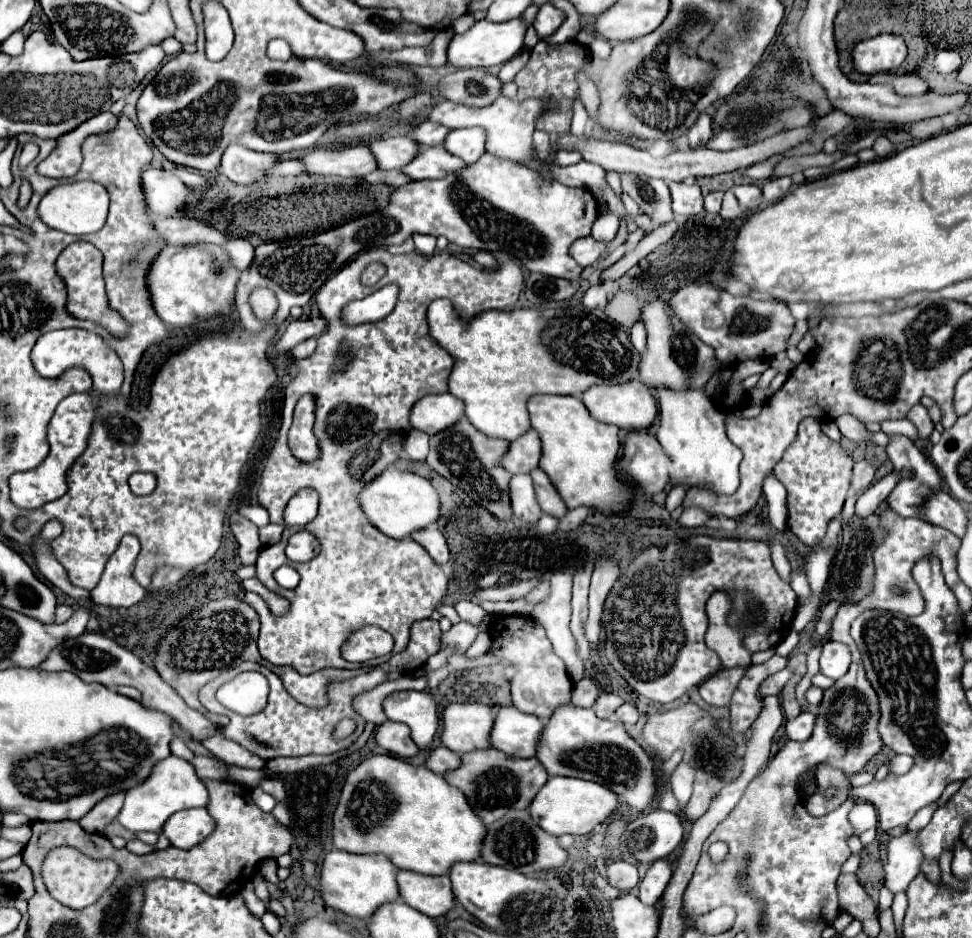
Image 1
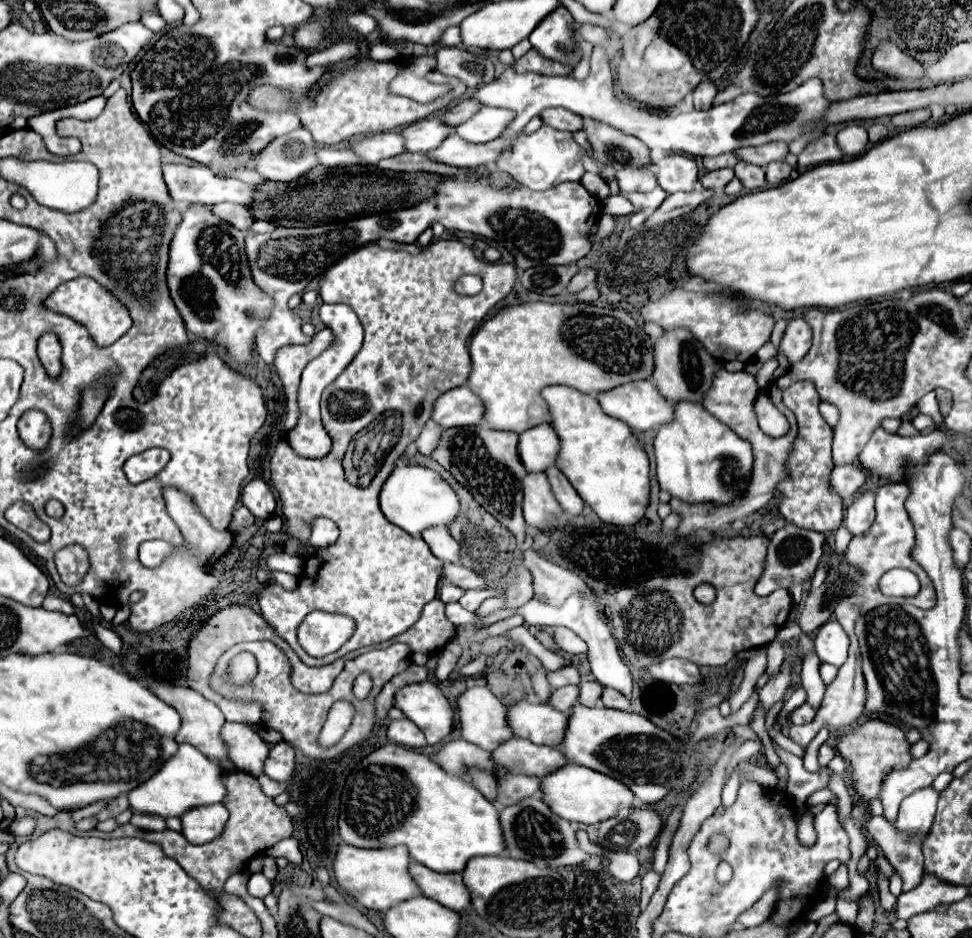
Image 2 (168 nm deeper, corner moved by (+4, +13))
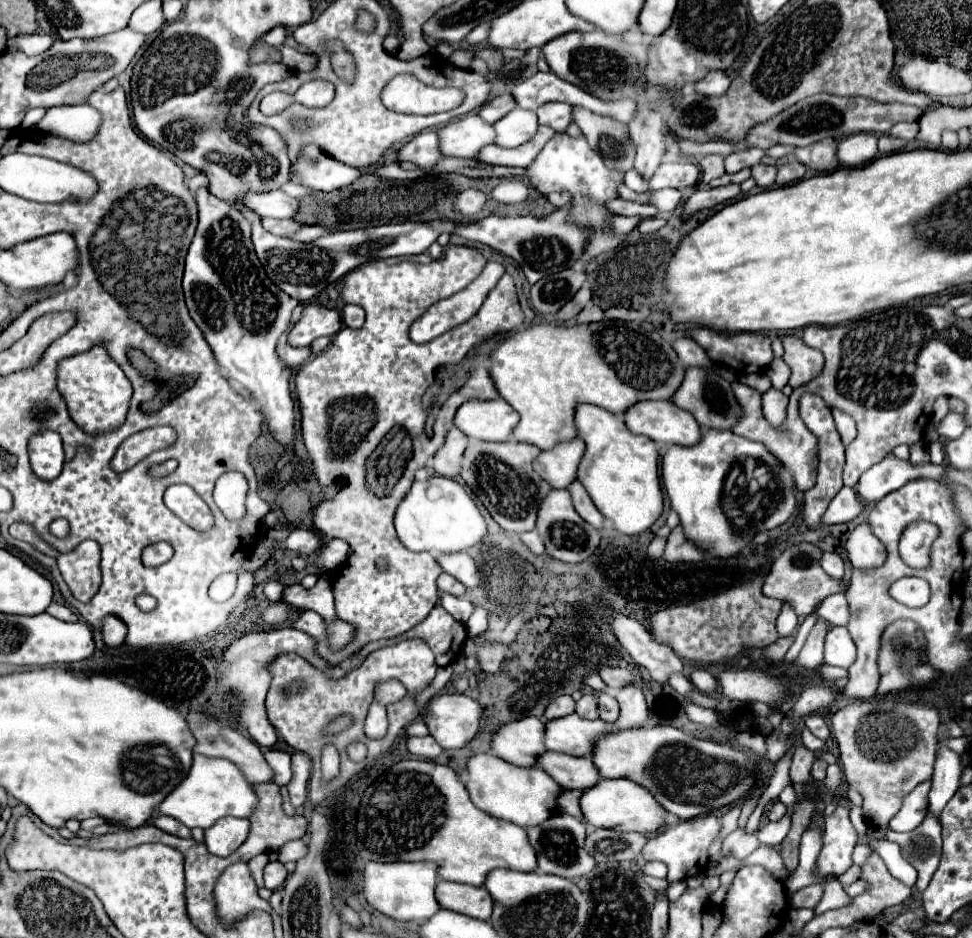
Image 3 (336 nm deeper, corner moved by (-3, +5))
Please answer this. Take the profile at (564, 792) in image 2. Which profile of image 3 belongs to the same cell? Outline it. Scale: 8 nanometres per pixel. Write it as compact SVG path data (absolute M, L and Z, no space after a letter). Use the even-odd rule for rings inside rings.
M601 779L595 789L583 791L581 809L587 823L593 827L609 827L617 831L637 831L653 835L667 825L667 811L655 801L655 797L643 785L631 779Z

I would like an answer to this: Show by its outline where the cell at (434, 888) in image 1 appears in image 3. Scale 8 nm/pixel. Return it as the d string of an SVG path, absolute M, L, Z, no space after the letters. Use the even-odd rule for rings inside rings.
M439 881L435 895L443 909L463 913L481 921L487 921L491 917L493 899L485 887Z

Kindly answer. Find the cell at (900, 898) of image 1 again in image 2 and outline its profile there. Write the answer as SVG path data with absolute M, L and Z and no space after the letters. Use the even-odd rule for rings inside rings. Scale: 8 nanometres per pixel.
M870 817L866 829L884 857L902 877L902 891L914 889L924 875L924 857L920 853L924 837L900 837L884 817Z

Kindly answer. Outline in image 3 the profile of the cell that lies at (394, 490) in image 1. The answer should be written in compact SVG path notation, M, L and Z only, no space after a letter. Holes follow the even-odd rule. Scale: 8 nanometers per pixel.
M447 477L415 481L397 509L395 529L407 549L437 551L439 555L469 551L487 535L487 523L475 501L465 493L465 489L457 481Z

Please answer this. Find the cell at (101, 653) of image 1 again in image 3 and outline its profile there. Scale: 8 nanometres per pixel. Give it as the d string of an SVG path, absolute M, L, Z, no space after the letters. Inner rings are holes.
M191 711L187 715L187 721L189 721L193 737L197 739L195 753L201 753L201 755L207 755L207 757L229 759L231 763L239 765L243 769L243 773L247 773L247 779L253 781L253 785L257 785L257 783L271 783L273 781L275 773L267 765L267 761L265 761L265 757L261 753L261 747L255 741L251 741L245 735L241 735L237 729L227 729L225 725L219 725L219 721L215 721L213 717L207 717L205 713L199 713L199 711Z

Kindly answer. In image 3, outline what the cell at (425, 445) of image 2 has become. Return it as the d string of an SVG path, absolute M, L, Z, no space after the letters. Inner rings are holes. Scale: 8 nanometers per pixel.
M453 429L447 437L445 447L433 457L433 469L443 477L459 477L461 471L461 459L469 445L469 439L461 435L461 431Z

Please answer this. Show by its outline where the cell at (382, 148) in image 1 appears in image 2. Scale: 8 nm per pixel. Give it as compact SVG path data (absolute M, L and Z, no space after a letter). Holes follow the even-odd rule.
M436 117L420 119L400 131L404 147L410 153L426 153L436 149L436 145L440 145L440 141L444 141L448 133L452 133L452 127L440 123L440 119Z

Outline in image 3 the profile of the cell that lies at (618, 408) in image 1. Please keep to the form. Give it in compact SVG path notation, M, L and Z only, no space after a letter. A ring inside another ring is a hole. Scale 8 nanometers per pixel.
M641 401L623 415L635 435L651 437L657 443L693 447L701 441L701 427L691 413L671 401Z

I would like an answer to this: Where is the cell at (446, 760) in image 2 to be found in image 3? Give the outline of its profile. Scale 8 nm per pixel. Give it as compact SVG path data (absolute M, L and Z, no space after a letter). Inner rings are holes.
M479 753L469 759L467 771L469 779L465 785L471 793L471 801L495 819L519 827L535 827L557 813L557 797L563 793L563 787L557 785L541 767L523 769L503 761L493 753Z

